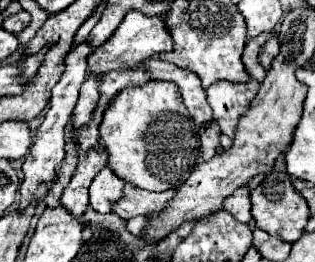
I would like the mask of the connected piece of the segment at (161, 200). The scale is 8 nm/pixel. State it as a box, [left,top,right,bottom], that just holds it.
[114,184,176,220]

